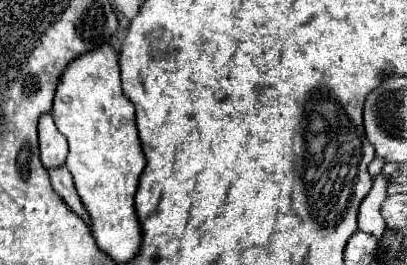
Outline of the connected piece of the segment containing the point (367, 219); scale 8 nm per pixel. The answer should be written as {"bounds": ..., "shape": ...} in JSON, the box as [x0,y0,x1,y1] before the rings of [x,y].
{"bounds":[358,175,388,241],"shape":[[[378,175],[374,179],[374,187],[366,195],[366,199],[362,201],[360,211],[358,211],[358,227],[364,233],[370,233],[372,237],[376,237],[378,241],[384,237],[384,229],[386,229],[386,223],[380,215],[380,205],[386,199],[386,187],[388,187],[386,177]]]}

